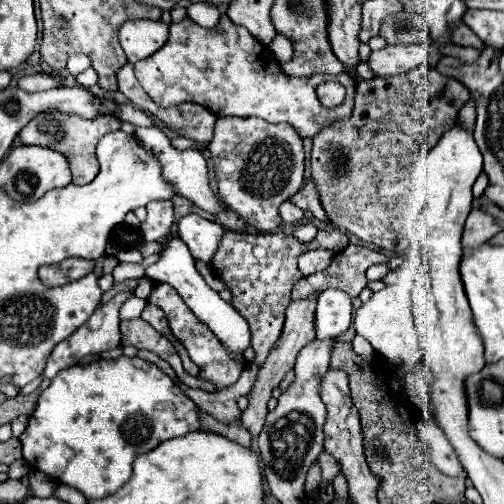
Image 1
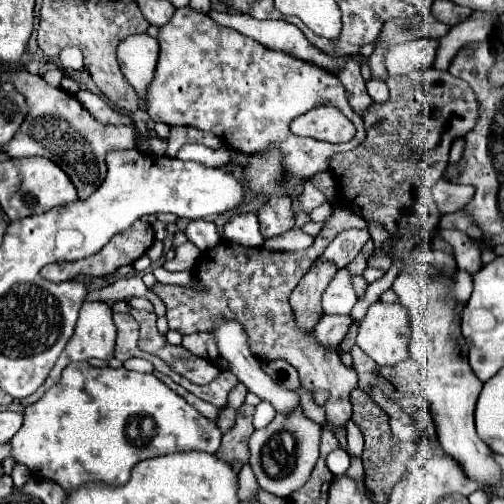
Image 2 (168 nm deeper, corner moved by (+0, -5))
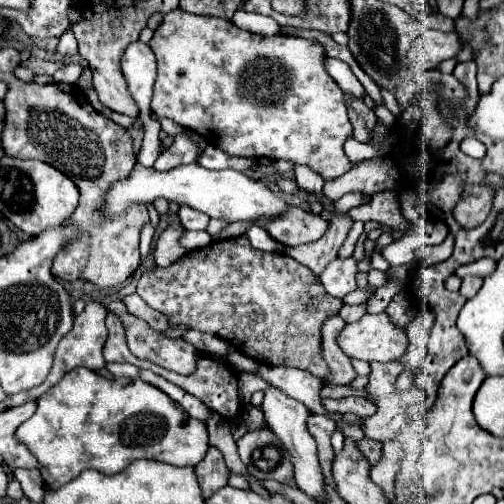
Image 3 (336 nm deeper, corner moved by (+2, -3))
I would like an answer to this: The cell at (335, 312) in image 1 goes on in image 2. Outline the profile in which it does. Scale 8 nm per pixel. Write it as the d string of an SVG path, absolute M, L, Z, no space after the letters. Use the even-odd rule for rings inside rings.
M338 269L334 279L330 281L328 289L322 295L322 309L326 315L350 315L354 303L358 301L354 287L352 287L352 275L348 269Z

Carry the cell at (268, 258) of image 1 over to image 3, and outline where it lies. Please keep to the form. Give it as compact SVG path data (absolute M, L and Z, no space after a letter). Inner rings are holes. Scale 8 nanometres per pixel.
M244 235L212 241L204 249L188 251L182 259L166 269L146 271L140 277L136 291L152 309L168 317L170 327L184 325L188 329L218 335L230 341L240 353L244 353L246 347L246 355L262 365L304 369L316 375L324 385L330 385L328 365L320 355L320 327L324 319L336 315L344 303L336 297L330 297L322 285L316 285L312 271L302 263L296 263L296 259L288 257L286 253L268 253L254 249Z

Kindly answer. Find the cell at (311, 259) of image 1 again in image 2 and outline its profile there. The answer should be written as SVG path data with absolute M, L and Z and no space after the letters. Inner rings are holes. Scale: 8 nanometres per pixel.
M350 229L350 231L342 231L324 251L324 257L328 261L334 261L338 269L346 267L352 257L356 257L356 253L360 253L362 245L370 239L368 229Z

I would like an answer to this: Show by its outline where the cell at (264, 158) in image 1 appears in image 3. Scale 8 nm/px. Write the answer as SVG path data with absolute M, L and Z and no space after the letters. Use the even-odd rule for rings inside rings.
M290 205L282 217L264 223L264 229L278 243L286 247L294 247L320 239L328 229L328 223L320 215L312 215L300 207Z

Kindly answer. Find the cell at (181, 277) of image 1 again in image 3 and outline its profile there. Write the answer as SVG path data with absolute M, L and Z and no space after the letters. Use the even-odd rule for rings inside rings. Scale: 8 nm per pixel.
M268 387L264 389L264 403L262 403L262 411L266 417L268 427L282 439L284 447L288 447L292 451L292 461L294 461L294 479L298 489L302 489L308 497L320 499L324 493L324 483L322 483L322 471L318 465L318 457L316 457L316 443L312 439L312 435L306 429L306 419L310 415L310 411L306 409L304 403L300 403L298 399L290 397L288 393L284 393L278 387Z

